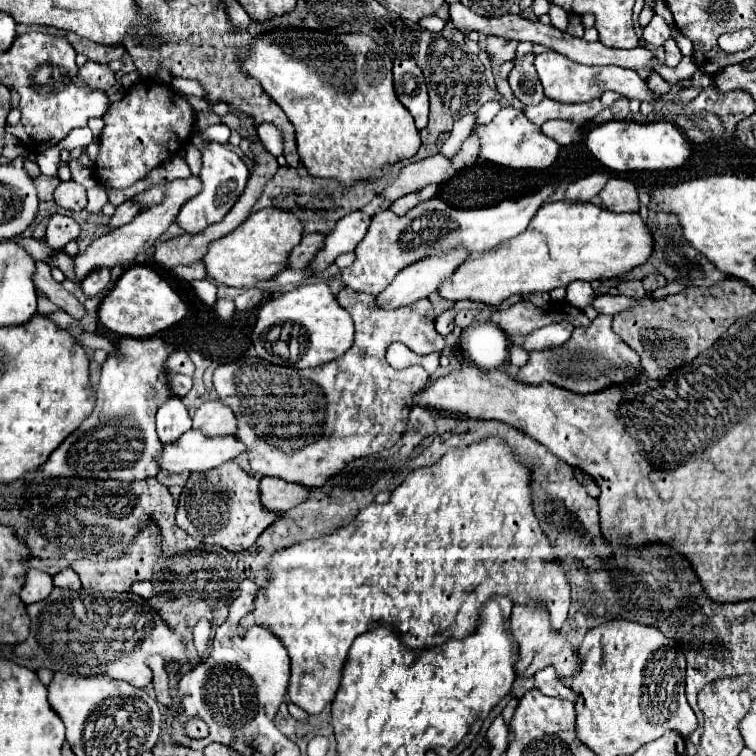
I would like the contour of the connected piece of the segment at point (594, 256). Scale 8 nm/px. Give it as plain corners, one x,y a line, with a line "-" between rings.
548,202
532,218
526,232
488,252
472,254
440,286
448,300
472,300
480,304
500,304
512,294
550,292
574,280
606,280
646,264
654,250
654,238
638,212
618,214
592,202

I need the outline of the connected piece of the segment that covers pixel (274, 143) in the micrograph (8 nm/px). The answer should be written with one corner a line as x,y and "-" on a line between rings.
260,124
258,138
262,140
270,154
274,154
276,158
282,154
282,132
274,124

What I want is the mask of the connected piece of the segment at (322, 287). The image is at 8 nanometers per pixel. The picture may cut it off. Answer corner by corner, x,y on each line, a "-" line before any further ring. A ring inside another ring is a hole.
314,282
270,298
258,312
252,342
258,356
270,364
316,368
342,356
352,346
354,322
338,304
330,286
326,282

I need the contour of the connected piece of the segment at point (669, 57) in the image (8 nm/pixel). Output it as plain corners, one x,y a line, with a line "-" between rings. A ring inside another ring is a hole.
670,38
668,44
664,44
664,50
666,50
666,60
664,60
664,64
670,66
670,68
678,66
678,62
682,60
682,54
680,54
680,50
678,50
678,46
676,46
676,42
674,42
674,38

